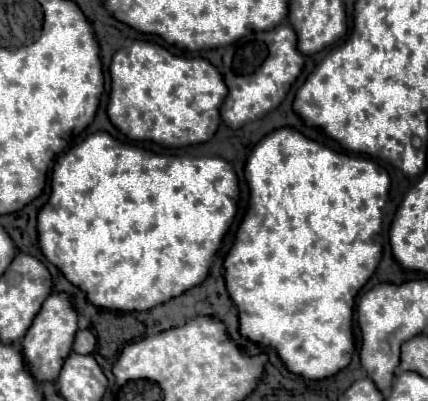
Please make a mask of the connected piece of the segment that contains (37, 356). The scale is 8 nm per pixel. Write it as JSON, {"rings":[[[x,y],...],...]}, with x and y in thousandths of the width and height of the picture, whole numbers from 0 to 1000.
{"rings":[[[119,731],[105,746],[91,786],[82,791],[77,810],[68,815],[63,835],[49,850],[58,900],[68,905],[72,930],[77,930],[77,940],[86,950],[96,950],[96,955],[100,950],[124,950],[138,935],[152,890],[166,880],[180,805],[185,805],[185,786],[180,786],[180,776],[175,776],[175,766],[166,756],[166,736],[157,736],[157,731]]]}

